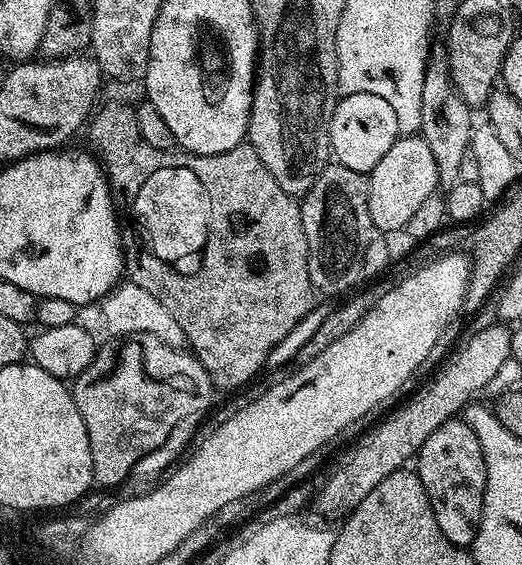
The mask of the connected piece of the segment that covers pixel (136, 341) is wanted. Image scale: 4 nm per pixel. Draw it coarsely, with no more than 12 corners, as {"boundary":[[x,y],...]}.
{"boundary":[[151,334],[72,382],[94,480],[120,487],[214,382]]}

